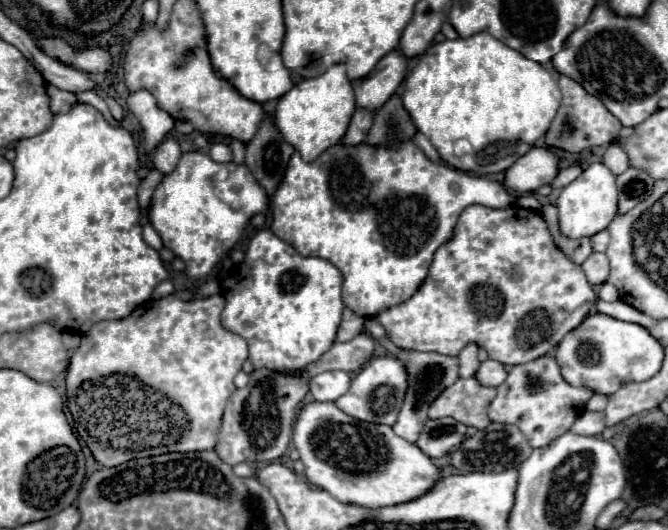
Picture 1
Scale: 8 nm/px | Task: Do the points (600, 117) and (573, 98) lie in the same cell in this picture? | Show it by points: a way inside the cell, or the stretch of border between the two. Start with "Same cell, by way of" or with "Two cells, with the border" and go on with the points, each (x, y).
Same cell, by way of (590, 107)

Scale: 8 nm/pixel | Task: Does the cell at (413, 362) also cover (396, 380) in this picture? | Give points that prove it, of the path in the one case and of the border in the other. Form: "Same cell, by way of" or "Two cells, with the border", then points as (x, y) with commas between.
Two cells, with the border (393, 427), (397, 422), (399, 411), (402, 409), (403, 399), (407, 390), (406, 369), (402, 362), (394, 357)

